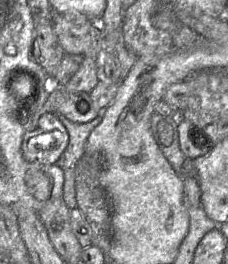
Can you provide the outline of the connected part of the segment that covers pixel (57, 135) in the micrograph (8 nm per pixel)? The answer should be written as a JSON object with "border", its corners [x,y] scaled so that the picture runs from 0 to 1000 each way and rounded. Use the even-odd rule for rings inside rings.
{"border":[[[189,428],[149,481],[110,504],[101,595],[118,614],[224,625],[250,617],[303,538],[303,511],[254,436]]]}

